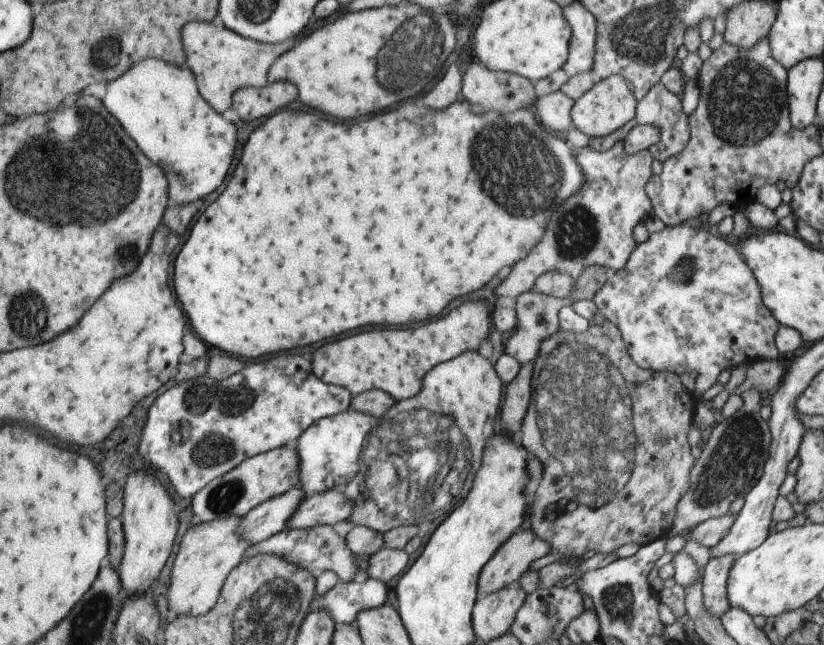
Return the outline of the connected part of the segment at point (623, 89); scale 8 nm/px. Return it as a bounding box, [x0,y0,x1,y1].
[571,75,639,137]

